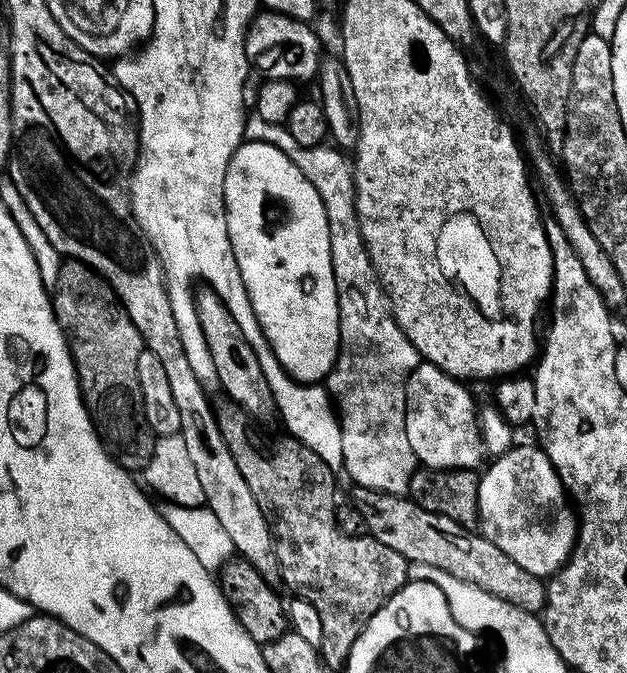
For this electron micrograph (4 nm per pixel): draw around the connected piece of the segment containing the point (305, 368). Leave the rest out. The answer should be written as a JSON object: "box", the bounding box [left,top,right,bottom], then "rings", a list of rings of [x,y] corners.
{"box":[224,140,342,382],"rings":[[[244,140],[235,157],[237,165],[231,166],[232,171],[226,170],[224,206],[228,209],[228,233],[232,239],[232,249],[252,309],[264,337],[292,379],[301,382],[323,381],[337,367],[336,351],[342,342],[341,293],[330,258],[330,226],[326,206],[310,178],[278,146]]]}

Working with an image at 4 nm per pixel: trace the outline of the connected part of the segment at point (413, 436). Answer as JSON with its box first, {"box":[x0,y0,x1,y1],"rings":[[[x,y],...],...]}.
{"box":[405,362,482,470],"rings":[[[421,362],[405,382],[405,436],[417,461],[428,470],[481,467],[482,437],[478,407],[465,385],[438,366]]]}

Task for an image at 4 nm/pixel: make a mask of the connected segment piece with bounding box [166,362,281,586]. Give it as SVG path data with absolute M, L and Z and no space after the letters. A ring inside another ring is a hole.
M190 363L168 364L171 393L174 396L178 413L181 414L181 426L178 435L186 442L186 451L190 453L192 465L196 469L202 486L202 494L206 507L214 512L222 522L223 529L230 534L235 551L245 560L249 560L260 571L262 578L273 586L281 583L278 556L274 550L272 532L268 529L268 520L262 514L258 502L254 502L254 494L250 494L250 486L246 486L246 478L238 474L238 466L227 449L226 442L219 432L217 413L214 404L208 401L209 393L205 391Z

